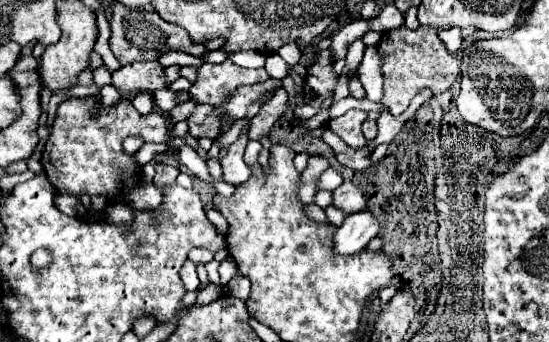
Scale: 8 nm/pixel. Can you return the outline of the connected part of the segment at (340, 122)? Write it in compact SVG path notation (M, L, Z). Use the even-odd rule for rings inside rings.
M350 110L340 118L334 118L328 122L328 128L332 132L336 132L348 146L352 148L360 148L366 144L366 138L362 136L362 122L366 120L366 112L358 112L358 110Z

